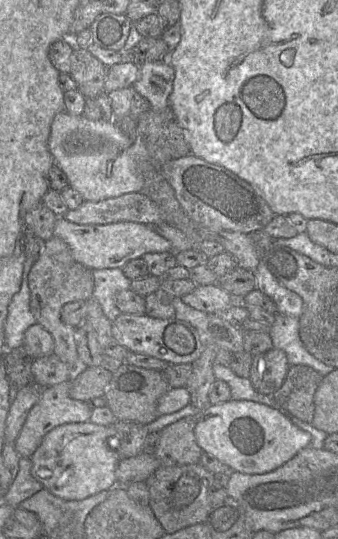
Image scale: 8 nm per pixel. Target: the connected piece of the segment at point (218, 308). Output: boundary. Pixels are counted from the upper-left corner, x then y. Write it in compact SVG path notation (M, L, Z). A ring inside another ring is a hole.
M198 285L191 293L180 299L189 306L207 314L218 314L239 302L217 285Z

